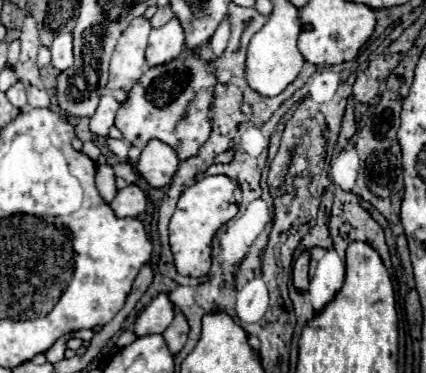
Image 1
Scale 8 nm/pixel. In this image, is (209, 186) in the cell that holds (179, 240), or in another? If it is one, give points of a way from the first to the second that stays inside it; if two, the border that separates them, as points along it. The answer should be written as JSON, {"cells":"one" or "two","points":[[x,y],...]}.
{"cells":"one","points":[[193,217]]}

